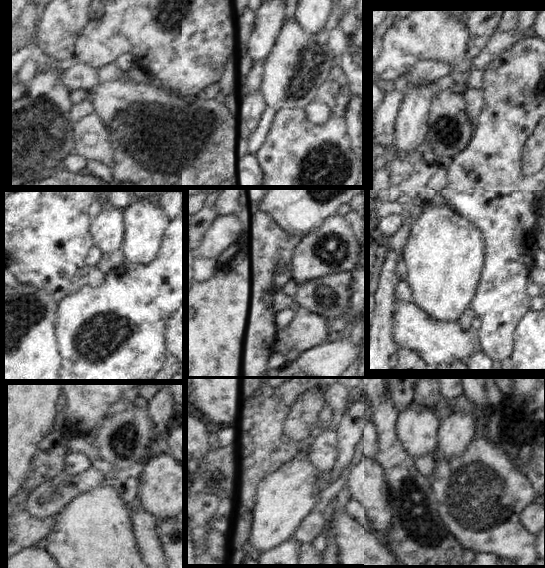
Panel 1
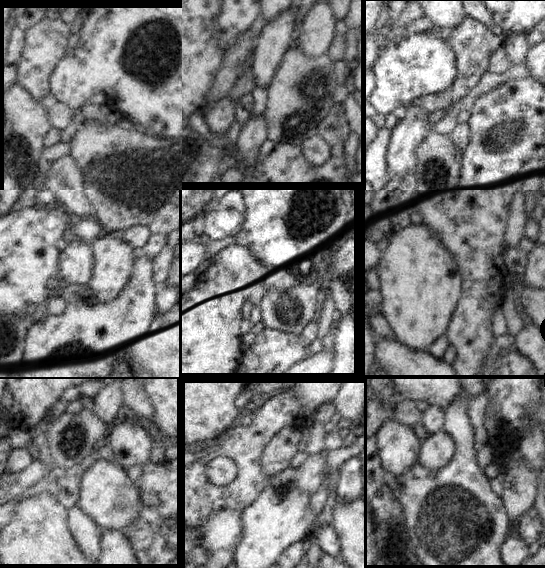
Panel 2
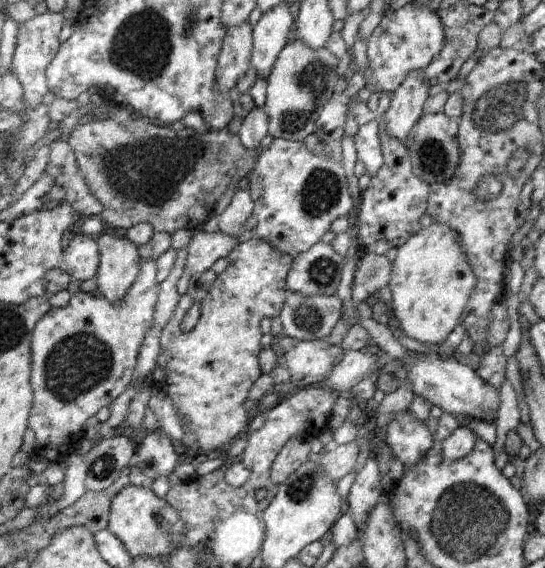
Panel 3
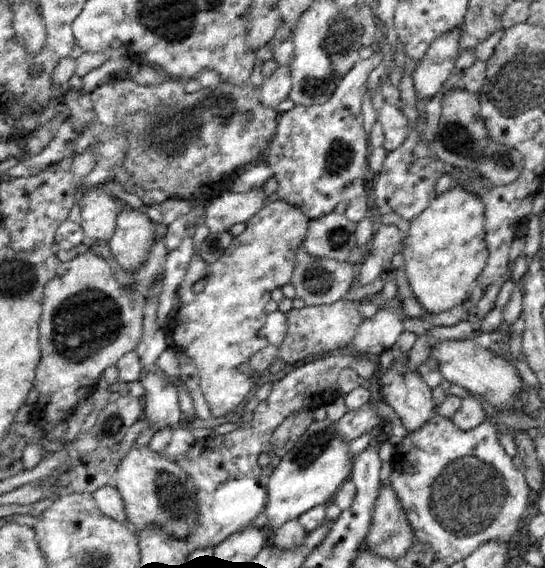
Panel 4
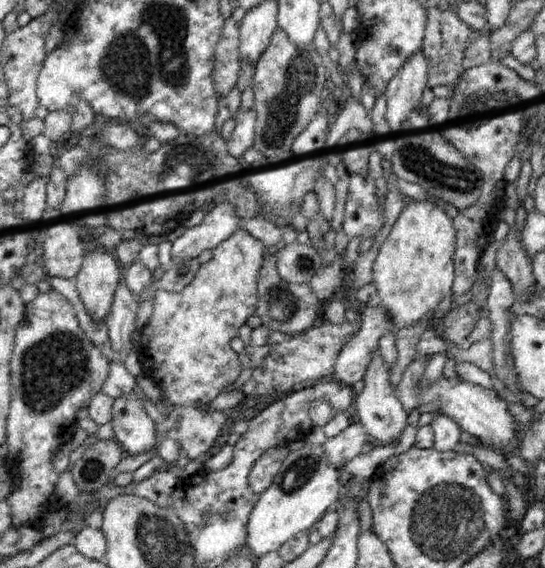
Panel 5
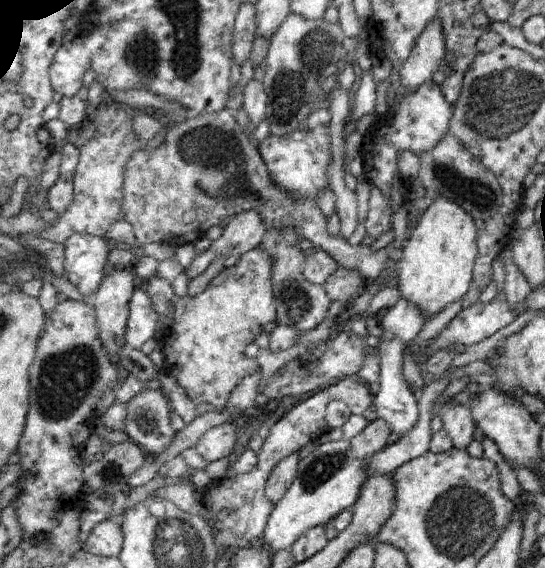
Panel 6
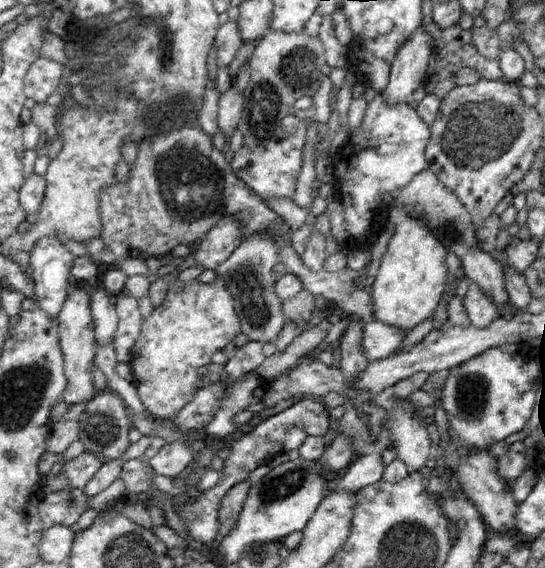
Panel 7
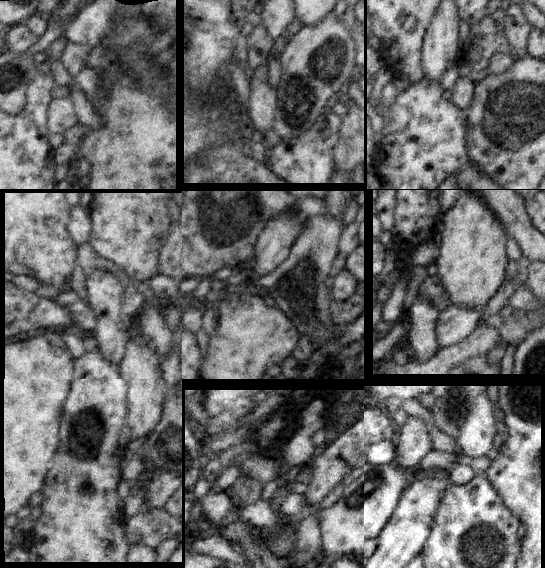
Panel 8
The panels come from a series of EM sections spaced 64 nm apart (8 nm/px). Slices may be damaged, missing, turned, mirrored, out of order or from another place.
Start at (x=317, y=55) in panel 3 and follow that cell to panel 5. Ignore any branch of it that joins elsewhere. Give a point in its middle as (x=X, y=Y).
(x=288, y=81)

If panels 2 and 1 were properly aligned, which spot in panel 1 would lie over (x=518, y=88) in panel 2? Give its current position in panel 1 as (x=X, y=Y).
(x=530, y=46)

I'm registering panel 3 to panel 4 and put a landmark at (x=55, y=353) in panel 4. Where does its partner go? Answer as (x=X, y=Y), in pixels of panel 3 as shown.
(x=46, y=399)

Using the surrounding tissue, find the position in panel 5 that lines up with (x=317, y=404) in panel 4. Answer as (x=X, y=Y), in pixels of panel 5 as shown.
(x=293, y=436)

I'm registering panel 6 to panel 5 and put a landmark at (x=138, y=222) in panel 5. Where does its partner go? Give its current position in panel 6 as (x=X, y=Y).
(x=159, y=232)

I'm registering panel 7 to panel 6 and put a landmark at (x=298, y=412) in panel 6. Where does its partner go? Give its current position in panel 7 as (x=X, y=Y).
(x=256, y=432)

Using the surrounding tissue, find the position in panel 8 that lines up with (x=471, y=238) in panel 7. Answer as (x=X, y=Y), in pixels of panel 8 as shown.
(x=527, y=218)

